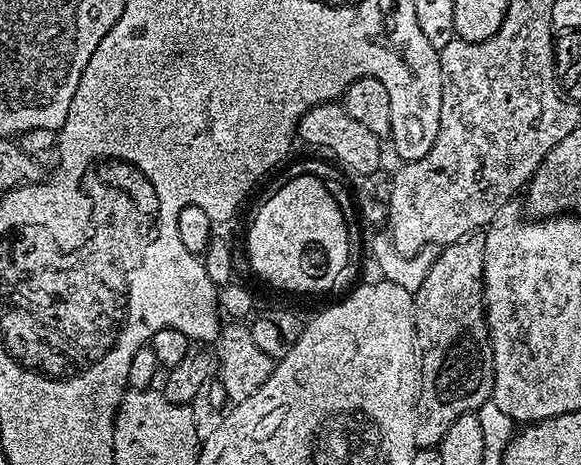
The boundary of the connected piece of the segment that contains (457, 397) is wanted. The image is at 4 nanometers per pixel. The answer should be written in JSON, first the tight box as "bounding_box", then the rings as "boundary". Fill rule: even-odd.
{"bounding_box":[413,234,495,449],"boundary":[[[482,234],[469,235],[465,239],[459,239],[456,243],[446,244],[440,250],[437,261],[433,261],[433,269],[429,269],[425,282],[421,284],[421,289],[413,292],[415,297],[415,342],[421,352],[419,368],[423,374],[423,388],[419,391],[419,407],[415,411],[417,417],[417,429],[415,430],[415,445],[419,449],[438,448],[439,442],[445,437],[449,425],[457,421],[457,417],[478,412],[481,405],[489,402],[491,390],[495,384],[495,362],[493,361],[493,349],[491,348],[491,334],[487,328],[487,306],[483,304],[483,250],[485,241]]]}

